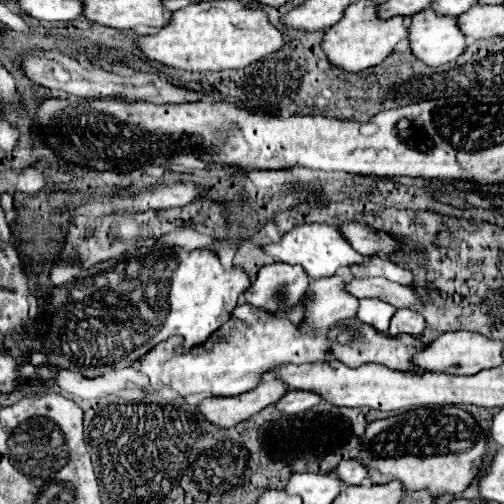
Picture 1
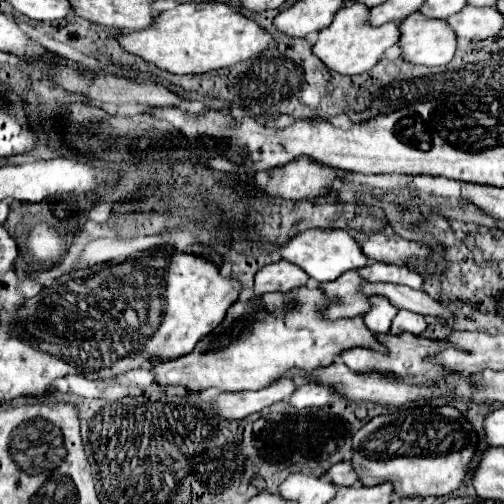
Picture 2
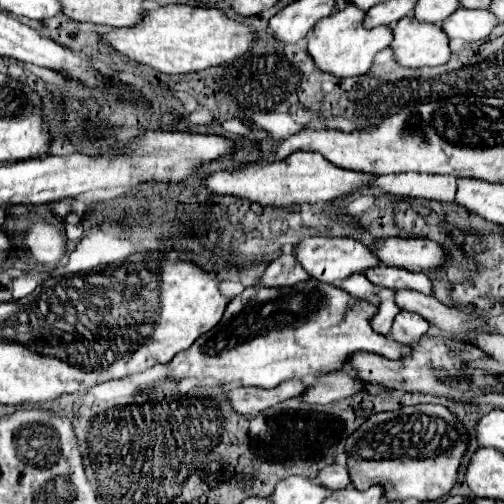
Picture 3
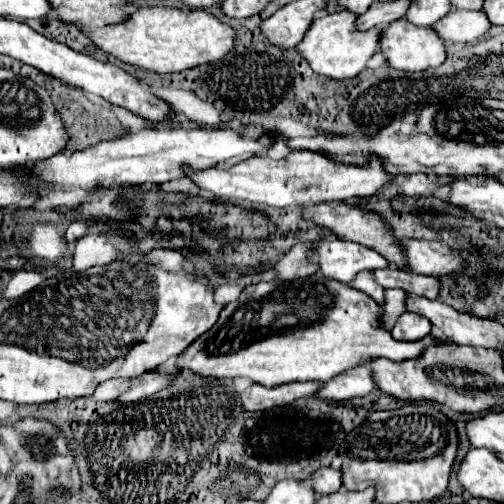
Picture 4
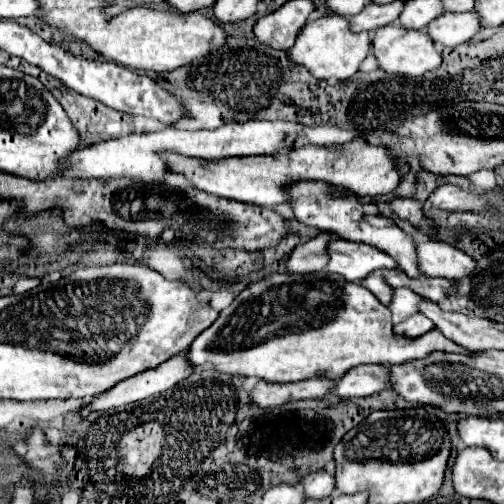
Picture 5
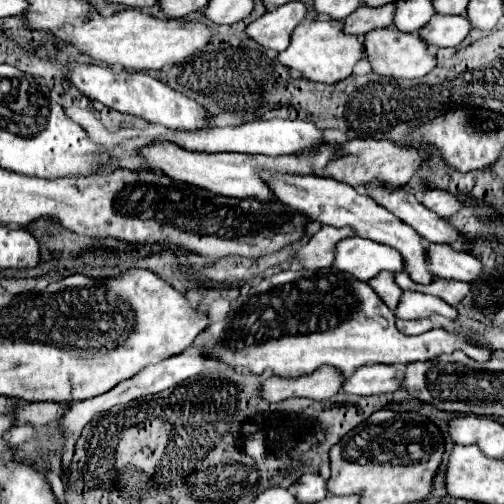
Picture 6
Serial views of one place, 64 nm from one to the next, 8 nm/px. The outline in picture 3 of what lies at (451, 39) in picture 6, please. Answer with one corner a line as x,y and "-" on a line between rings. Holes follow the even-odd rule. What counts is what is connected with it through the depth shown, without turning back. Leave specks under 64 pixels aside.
458,8
458,12
454,12
442,22
444,32
448,32
448,38
462,38
466,42
488,38
496,26
498,18
490,10
470,8

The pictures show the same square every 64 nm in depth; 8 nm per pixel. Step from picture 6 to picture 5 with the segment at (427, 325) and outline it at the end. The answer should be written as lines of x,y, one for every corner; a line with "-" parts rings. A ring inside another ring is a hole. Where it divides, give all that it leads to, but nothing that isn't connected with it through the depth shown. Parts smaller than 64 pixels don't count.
414,314
410,318
406,318
404,322
394,326
396,336
406,336
406,338
418,338
424,336
426,332
430,332
434,328
432,320
428,320
424,314

